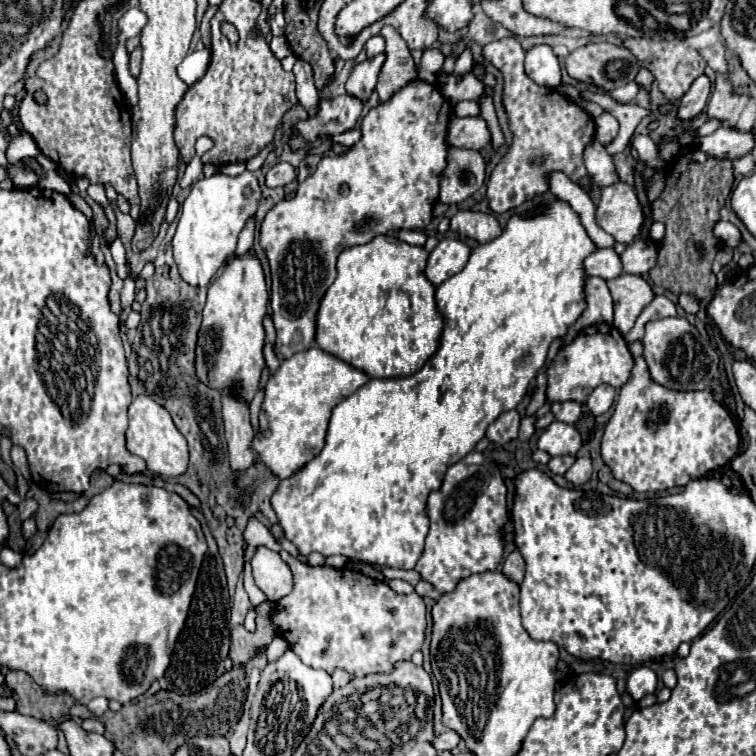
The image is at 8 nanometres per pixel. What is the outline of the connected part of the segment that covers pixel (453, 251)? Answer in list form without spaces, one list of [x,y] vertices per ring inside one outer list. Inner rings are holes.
[[[444,238],[440,244],[430,252],[428,264],[426,264],[426,276],[434,286],[440,286],[444,280],[454,276],[464,268],[468,262],[470,248],[462,240],[456,238]]]

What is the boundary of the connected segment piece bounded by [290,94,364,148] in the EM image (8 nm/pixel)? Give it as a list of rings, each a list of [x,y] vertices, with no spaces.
[[[336,96],[332,100],[322,100],[320,102],[320,112],[306,120],[300,122],[298,128],[298,138],[294,138],[290,144],[292,148],[306,146],[310,140],[316,136],[326,136],[326,134],[338,134],[344,130],[354,128],[356,120],[360,118],[364,108],[362,100],[356,100],[356,96]]]

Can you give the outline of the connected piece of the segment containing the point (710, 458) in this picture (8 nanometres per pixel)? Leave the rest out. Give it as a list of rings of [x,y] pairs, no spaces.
[[[642,356],[634,358],[634,370],[618,394],[612,418],[602,436],[602,460],[610,466],[616,480],[630,484],[636,492],[663,492],[686,486],[690,480],[710,476],[722,470],[740,448],[740,434],[730,412],[720,406],[708,390],[678,392],[664,388],[648,376],[648,364]]]

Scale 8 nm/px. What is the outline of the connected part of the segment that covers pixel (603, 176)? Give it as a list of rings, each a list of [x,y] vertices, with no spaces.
[[[592,140],[592,144],[584,148],[584,164],[598,186],[608,186],[618,180],[612,158],[598,140]]]

